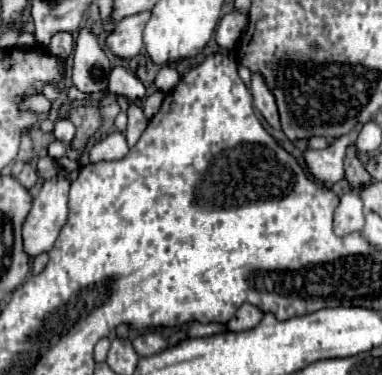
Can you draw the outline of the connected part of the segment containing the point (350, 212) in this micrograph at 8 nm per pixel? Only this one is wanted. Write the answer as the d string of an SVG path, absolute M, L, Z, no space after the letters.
M345 193L339 199L339 205L335 209L335 235L345 237L353 231L361 231L363 229L363 201L357 193Z

